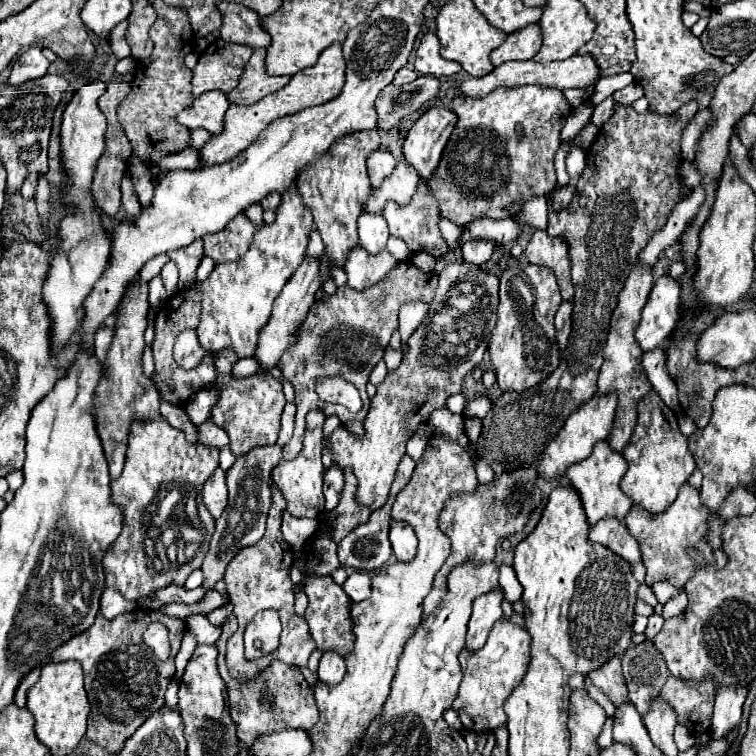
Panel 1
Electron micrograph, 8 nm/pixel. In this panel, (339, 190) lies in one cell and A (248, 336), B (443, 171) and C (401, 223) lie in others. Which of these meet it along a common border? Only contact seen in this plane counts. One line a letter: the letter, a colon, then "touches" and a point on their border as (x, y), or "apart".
A: touches (306, 205)
B: apart
C: apart

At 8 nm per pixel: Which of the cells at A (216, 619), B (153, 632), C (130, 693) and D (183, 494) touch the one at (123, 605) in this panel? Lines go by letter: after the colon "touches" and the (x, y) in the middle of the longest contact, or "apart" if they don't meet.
A: apart
B: apart
C: touches (118, 614)
D: touches (123, 595)

